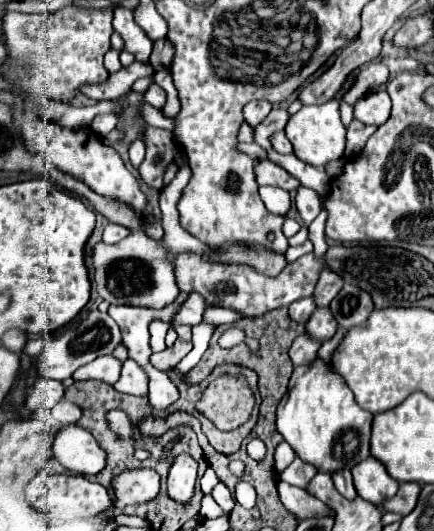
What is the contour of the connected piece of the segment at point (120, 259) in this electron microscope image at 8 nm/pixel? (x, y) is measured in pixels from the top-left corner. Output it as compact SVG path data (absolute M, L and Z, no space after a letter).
M184 166L178 176L164 186L164 192L160 196L160 210L162 210L162 220L166 220L166 232L162 240L150 238L146 232L136 230L130 232L124 240L118 244L96 244L94 248L94 288L96 292L112 304L128 304L128 306L140 306L140 308L154 308L162 310L172 300L176 300L176 276L174 276L174 258L182 252L200 252L204 254L206 246L190 236L184 228L180 228L178 222L178 212L176 212L176 202L182 196L182 190L186 188L190 180L190 168Z

